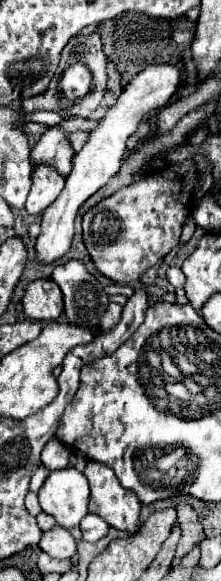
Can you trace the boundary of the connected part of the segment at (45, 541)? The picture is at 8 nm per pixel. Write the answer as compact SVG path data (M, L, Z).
M55 526L53 530L43 532L39 548L43 552L47 552L49 556L53 556L53 558L71 560L75 556L75 552L77 552L77 542L75 542L75 538L71 536L71 532L67 528Z

